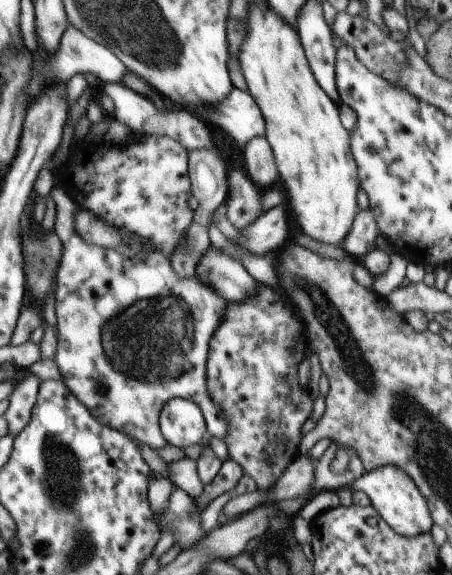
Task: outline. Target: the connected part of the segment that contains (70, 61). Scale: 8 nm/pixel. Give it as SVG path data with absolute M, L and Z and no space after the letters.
M68 24L63 32L59 49L46 61L40 61L33 56L32 82L30 82L30 98L38 96L42 88L46 88L50 82L58 80L68 82L76 73L88 74L92 72L104 83L120 83L124 73L128 70L125 64L108 47L94 42L73 24Z

